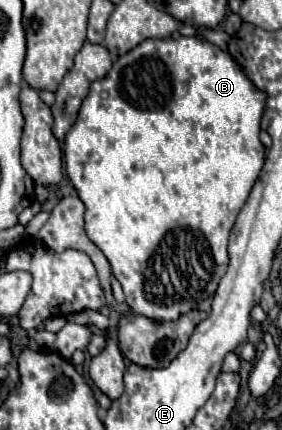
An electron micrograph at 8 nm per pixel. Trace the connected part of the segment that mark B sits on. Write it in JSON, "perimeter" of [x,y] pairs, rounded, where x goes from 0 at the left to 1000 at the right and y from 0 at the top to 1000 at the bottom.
{"perimeter":[[[652,84],[631,93],[511,93],[475,116],[426,130],[369,181],[326,191],[319,214],[284,247],[270,284],[234,312],[227,377],[241,414],[305,479],[305,544],[383,600],[404,642],[433,660],[447,707],[468,716],[468,726],[539,740],[539,749],[617,749],[624,740],[638,740],[638,730],[702,716],[730,693],[766,679],[766,665],[780,660],[780,647],[809,623],[809,544],[936,386],[936,340],[922,330],[922,274],[936,260],[936,242],[936,214],[922,214],[879,186],[879,177],[809,121],[787,121],[752,98],[716,98]]]}

